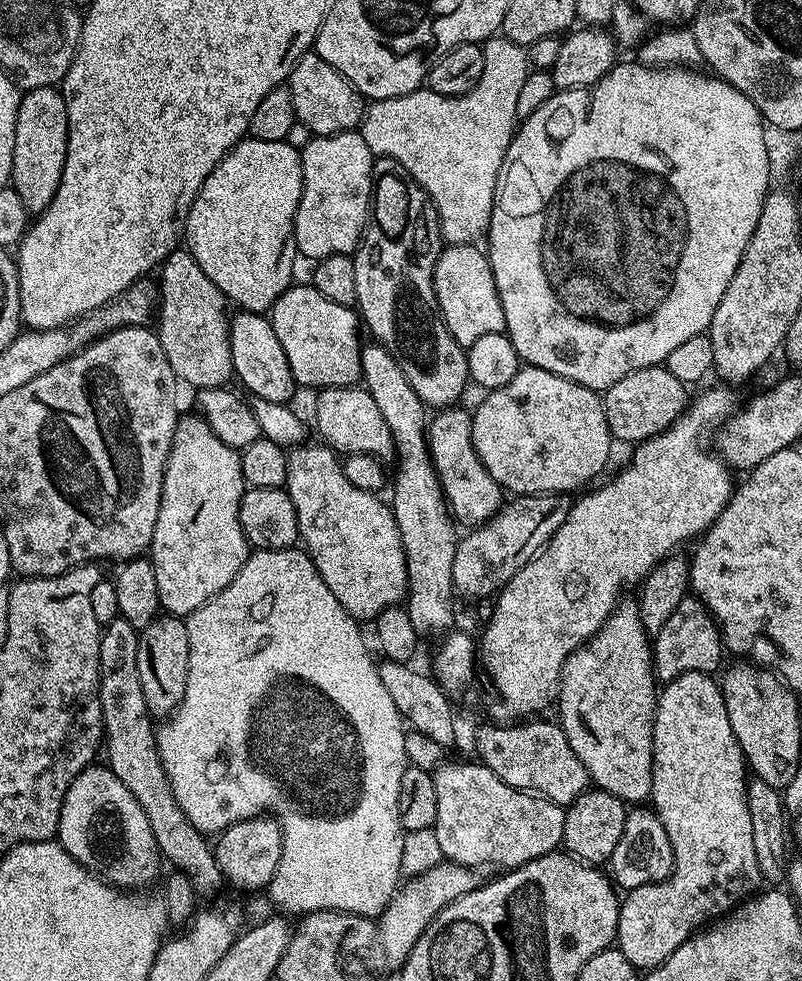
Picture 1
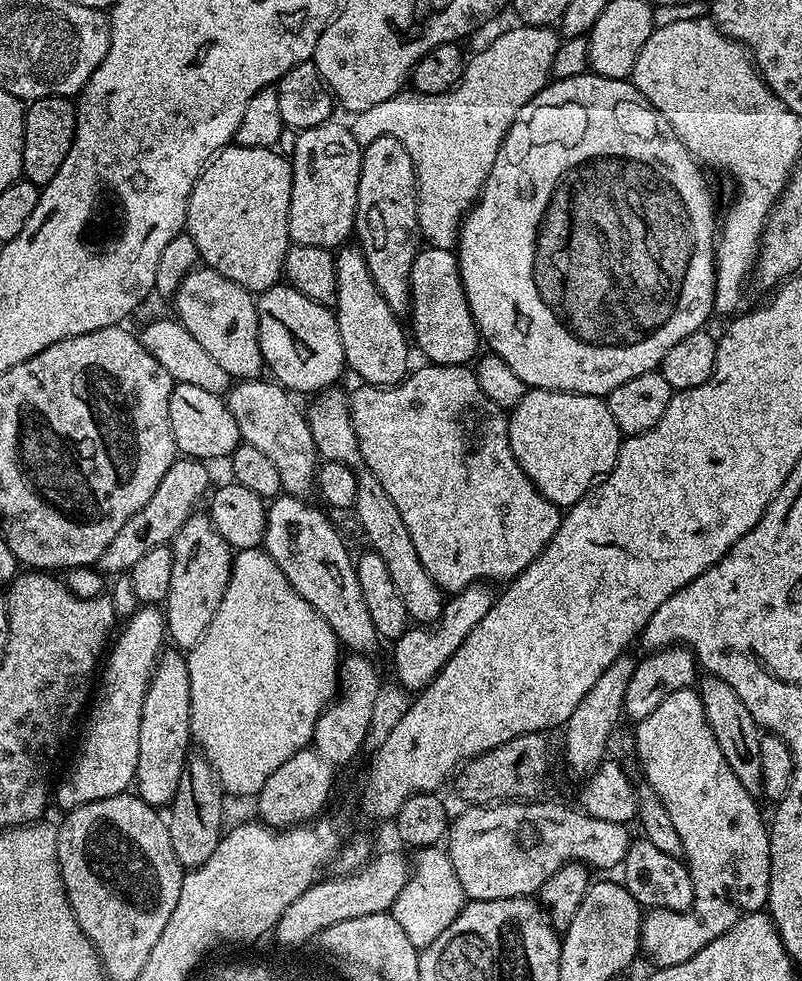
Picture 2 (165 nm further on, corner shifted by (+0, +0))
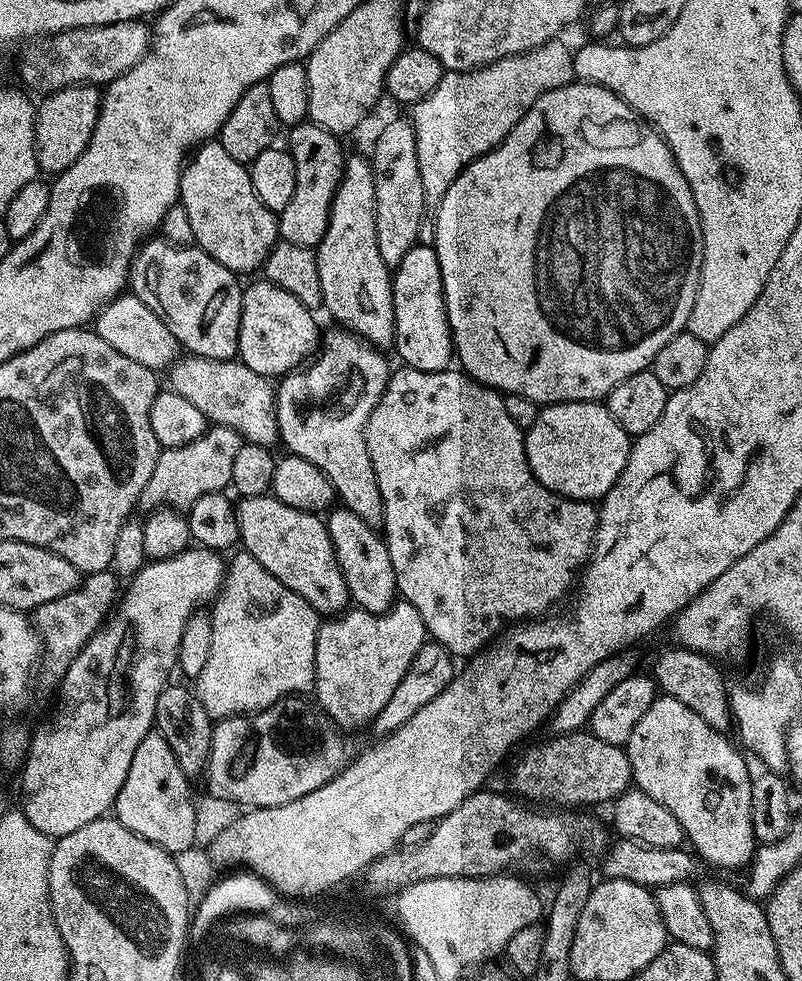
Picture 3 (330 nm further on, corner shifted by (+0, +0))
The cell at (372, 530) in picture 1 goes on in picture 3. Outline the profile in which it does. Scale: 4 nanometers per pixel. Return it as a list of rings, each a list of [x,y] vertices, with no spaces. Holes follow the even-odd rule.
[[[188,354],[177,359],[167,369],[166,375],[172,383],[169,384],[171,391],[182,394],[193,406],[198,406],[213,425],[233,428],[249,444],[272,446],[279,441],[273,381],[250,370],[248,364],[241,364],[236,358],[211,360]]]

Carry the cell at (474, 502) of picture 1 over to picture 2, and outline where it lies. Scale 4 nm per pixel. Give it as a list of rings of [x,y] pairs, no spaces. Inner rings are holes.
[[[431,362],[423,365],[425,368],[409,371],[408,376],[401,384],[395,384],[392,388],[376,388],[373,384],[361,383],[360,388],[350,392],[348,396],[348,409],[354,426],[354,434],[358,438],[358,450],[373,474],[382,482],[386,494],[398,506],[398,514],[402,514],[402,522],[406,522],[406,530],[414,542],[414,550],[418,550],[418,558],[422,566],[426,566],[426,574],[434,578],[434,582],[445,593],[455,594],[463,588],[469,588],[477,582],[493,582],[492,580],[504,580],[511,582],[516,575],[554,538],[562,519],[559,507],[552,505],[538,489],[532,485],[531,478],[518,466],[514,458],[514,450],[510,450],[510,438],[508,437],[508,416],[505,409],[492,404],[486,394],[478,386],[478,378],[471,367],[462,364],[434,364]]]

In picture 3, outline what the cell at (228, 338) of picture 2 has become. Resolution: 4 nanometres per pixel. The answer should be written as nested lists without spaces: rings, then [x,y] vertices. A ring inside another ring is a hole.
[[[149,238],[136,249],[130,265],[130,292],[137,296],[150,310],[157,312],[170,326],[170,334],[185,353],[211,360],[230,360],[239,353],[238,334],[242,318],[242,302],[245,289],[240,288],[241,277],[222,262],[210,258],[199,246],[172,244],[163,238]]]

